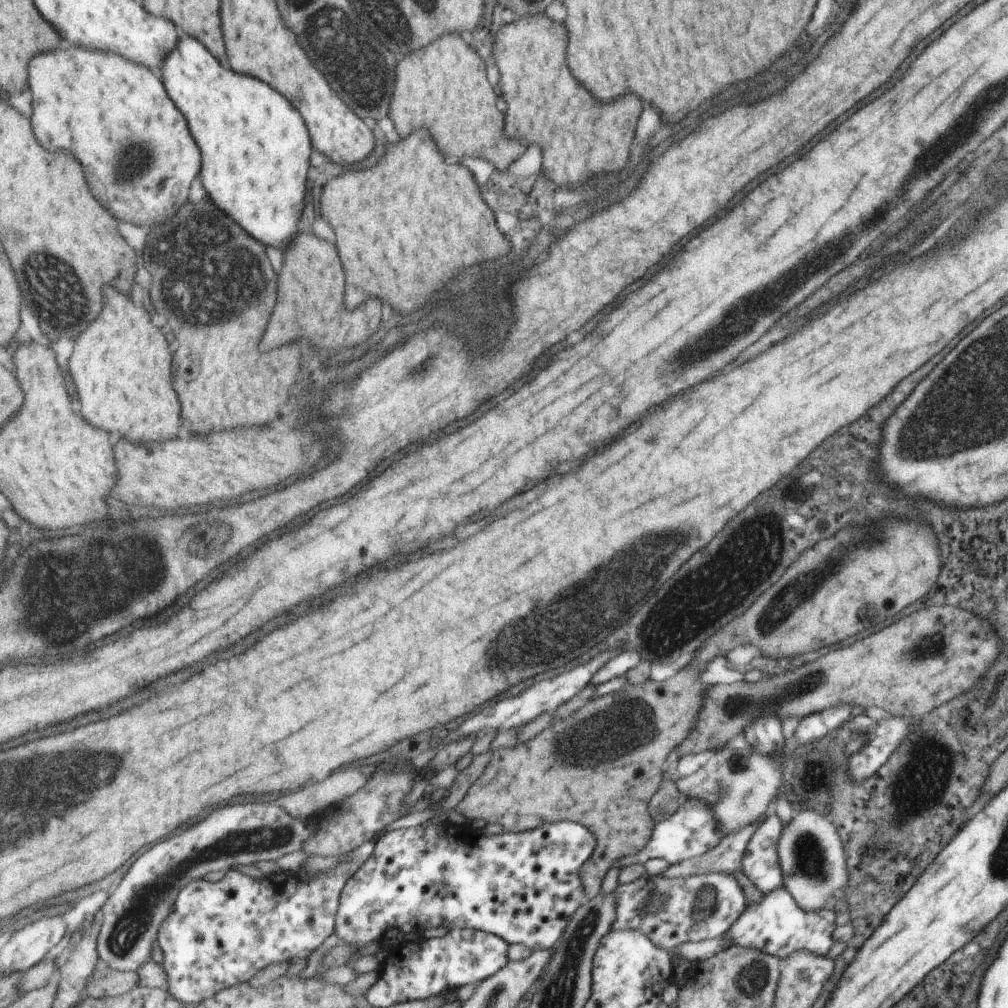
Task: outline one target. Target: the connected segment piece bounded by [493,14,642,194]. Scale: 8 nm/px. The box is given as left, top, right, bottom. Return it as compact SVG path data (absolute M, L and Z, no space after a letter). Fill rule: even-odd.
M544 14L540 16L526 16L510 26L504 26L502 32L495 36L493 57L499 68L501 95L507 104L505 113L506 138L516 138L518 132L529 132L531 139L527 146L538 146L543 154L541 173L556 184L557 193L566 194L566 190L574 190L588 180L602 174L616 174L624 168L630 156L630 146L636 130L638 116L642 112L642 104L636 96L624 96L608 106L600 106L592 100L592 96L580 88L568 68L568 34L564 26L548 20Z

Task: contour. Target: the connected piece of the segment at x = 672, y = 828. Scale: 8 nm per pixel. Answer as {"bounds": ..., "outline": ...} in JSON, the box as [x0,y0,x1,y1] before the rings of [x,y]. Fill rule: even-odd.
{"bounds":[611,799,722,868],"outline":[[[687,799],[680,810],[672,816],[656,823],[655,833],[644,848],[634,855],[620,857],[611,867],[624,868],[630,864],[645,864],[650,859],[664,859],[670,864],[676,864],[708,852],[722,840],[721,832],[717,829],[714,813],[707,807],[705,801]]]}

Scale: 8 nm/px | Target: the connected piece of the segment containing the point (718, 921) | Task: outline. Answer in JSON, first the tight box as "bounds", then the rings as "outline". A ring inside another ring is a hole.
{"bounds":[612,873,748,951],"outline":[[[704,873],[682,878],[666,878],[665,876],[651,876],[645,874],[628,884],[618,884],[613,891],[616,903],[616,916],[612,923],[612,931],[633,930],[642,932],[656,946],[671,951],[684,943],[695,943],[724,936],[727,930],[744,912],[748,903],[744,901],[744,892],[736,877],[732,873]],[[658,893],[667,898],[663,909],[655,915],[645,910],[645,900],[652,894]]]}

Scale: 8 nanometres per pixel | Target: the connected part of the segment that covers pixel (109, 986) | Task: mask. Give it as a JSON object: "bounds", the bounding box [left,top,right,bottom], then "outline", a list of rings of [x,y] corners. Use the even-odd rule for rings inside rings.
{"bounds":[87,963,142,997],"outline":[[[102,963],[87,992],[95,997],[119,997],[140,986],[142,984],[139,971],[116,972],[110,965]]]}

